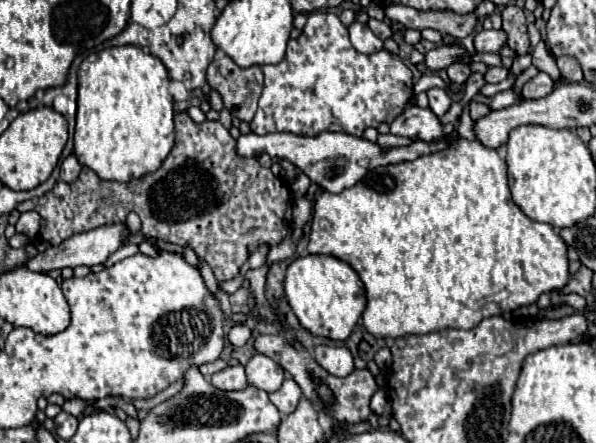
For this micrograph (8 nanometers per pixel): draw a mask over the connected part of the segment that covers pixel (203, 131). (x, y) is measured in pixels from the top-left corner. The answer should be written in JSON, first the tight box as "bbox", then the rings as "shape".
{"bbox":[18,110,292,282],"shape":[[[184,110],[174,116],[174,124],[176,124],[176,144],[170,150],[168,158],[162,162],[162,166],[154,174],[146,174],[130,182],[106,182],[106,180],[100,180],[96,172],[92,172],[90,168],[82,168],[76,182],[72,184],[58,182],[42,198],[22,202],[18,206],[18,212],[36,210],[42,218],[40,236],[54,246],[58,246],[72,234],[88,232],[90,228],[98,228],[104,224],[124,222],[128,212],[136,212],[142,220],[144,236],[154,236],[158,240],[166,240],[178,246],[190,244],[194,252],[212,266],[218,282],[234,278],[240,266],[248,260],[250,252],[258,250],[260,244],[274,246],[286,238],[290,224],[292,224],[290,190],[268,168],[260,166],[256,158],[238,156],[234,150],[236,140],[218,120],[216,122],[204,120],[196,124]]]}

